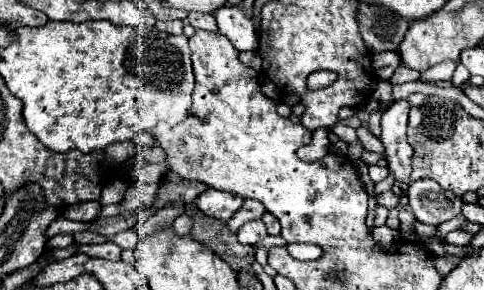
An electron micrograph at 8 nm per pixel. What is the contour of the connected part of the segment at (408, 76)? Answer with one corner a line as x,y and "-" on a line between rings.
399,66
397,70
395,70
395,84
403,84
403,82
415,82
415,80
419,80
419,72
413,72
411,68
407,68
407,66

